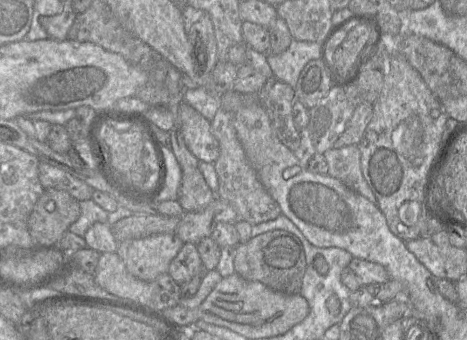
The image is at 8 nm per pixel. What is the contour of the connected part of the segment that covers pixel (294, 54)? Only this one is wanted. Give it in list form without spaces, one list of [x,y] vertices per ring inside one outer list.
[[[292,40],[291,44],[280,54],[266,54],[267,62],[276,79],[296,88],[299,76],[305,65],[311,61],[321,60],[323,44]]]

